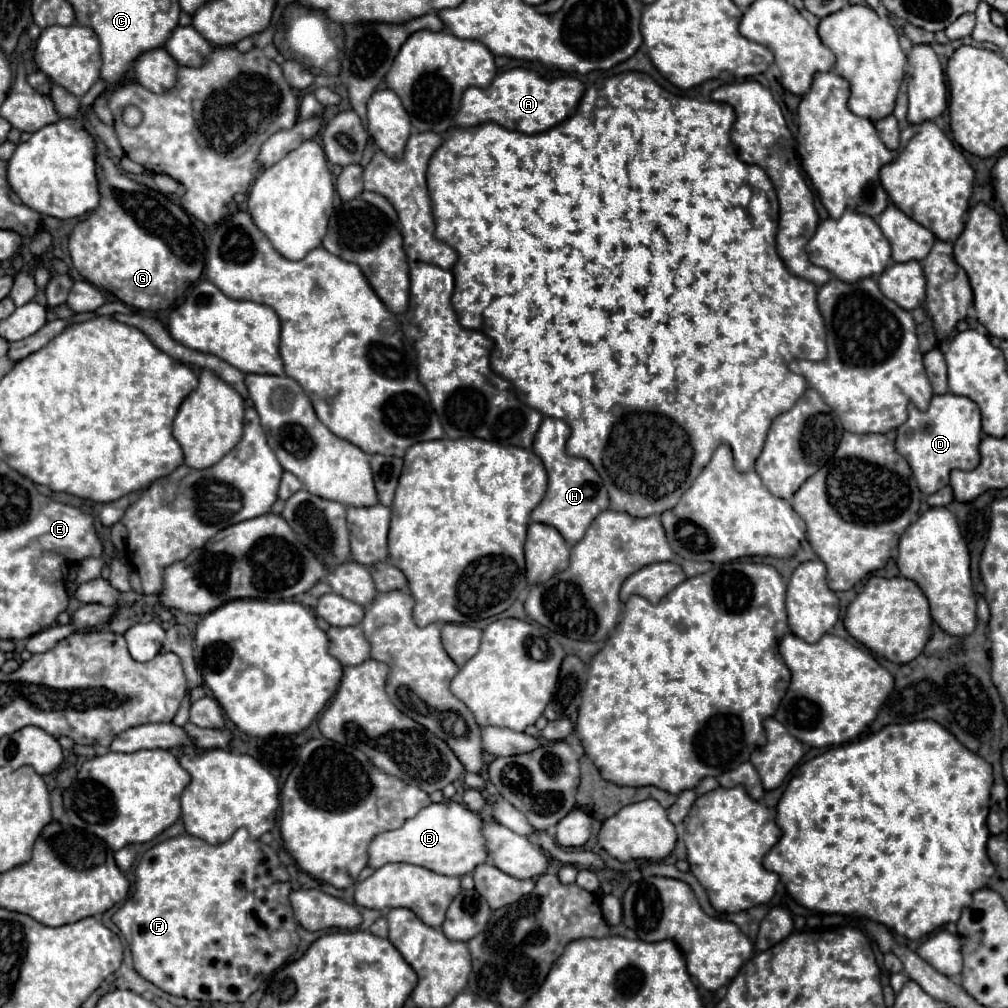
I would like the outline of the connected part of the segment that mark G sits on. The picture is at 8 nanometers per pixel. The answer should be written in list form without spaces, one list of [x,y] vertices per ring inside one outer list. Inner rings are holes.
[[[105,153],[97,155],[97,179],[101,203],[89,217],[75,225],[69,237],[69,253],[75,269],[95,287],[113,293],[123,303],[143,311],[163,311],[175,305],[183,297],[185,289],[199,281],[205,269],[205,245],[199,233],[195,233],[189,215],[169,201],[163,193],[153,191],[141,183],[125,177]]]

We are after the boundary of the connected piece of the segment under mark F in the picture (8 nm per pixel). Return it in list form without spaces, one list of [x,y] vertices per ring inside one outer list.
[[[239,829],[229,841],[225,841],[221,845],[209,845],[203,839],[187,835],[187,833],[167,839],[163,843],[157,843],[137,863],[134,887],[135,891],[125,901],[125,905],[117,911],[117,915],[113,915],[113,923],[119,927],[119,931],[125,935],[127,943],[131,945],[135,971],[143,979],[151,981],[153,985],[157,985],[159,989],[163,989],[169,995],[187,997],[187,999],[195,999],[195,1001],[209,1001],[209,1003],[211,1001],[221,1001],[221,1003],[247,1001],[247,997],[251,993],[255,993],[259,989],[259,985],[265,979],[269,979],[277,969],[281,969],[285,965],[285,961],[297,951],[299,935],[297,935],[297,923],[295,923],[295,915],[291,911],[291,901],[289,901],[289,893],[291,893],[289,873],[287,873],[285,865],[279,861],[275,849],[271,849],[269,845],[265,845],[261,841],[247,839],[245,829]]]

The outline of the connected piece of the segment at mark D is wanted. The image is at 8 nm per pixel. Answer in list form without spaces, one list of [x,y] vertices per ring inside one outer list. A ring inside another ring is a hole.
[[[953,393],[935,395],[927,411],[919,411],[909,405],[909,419],[897,429],[895,447],[903,455],[915,475],[915,481],[923,495],[933,495],[949,485],[949,473],[953,469],[971,471],[979,465],[981,443],[981,411],[967,399]]]

